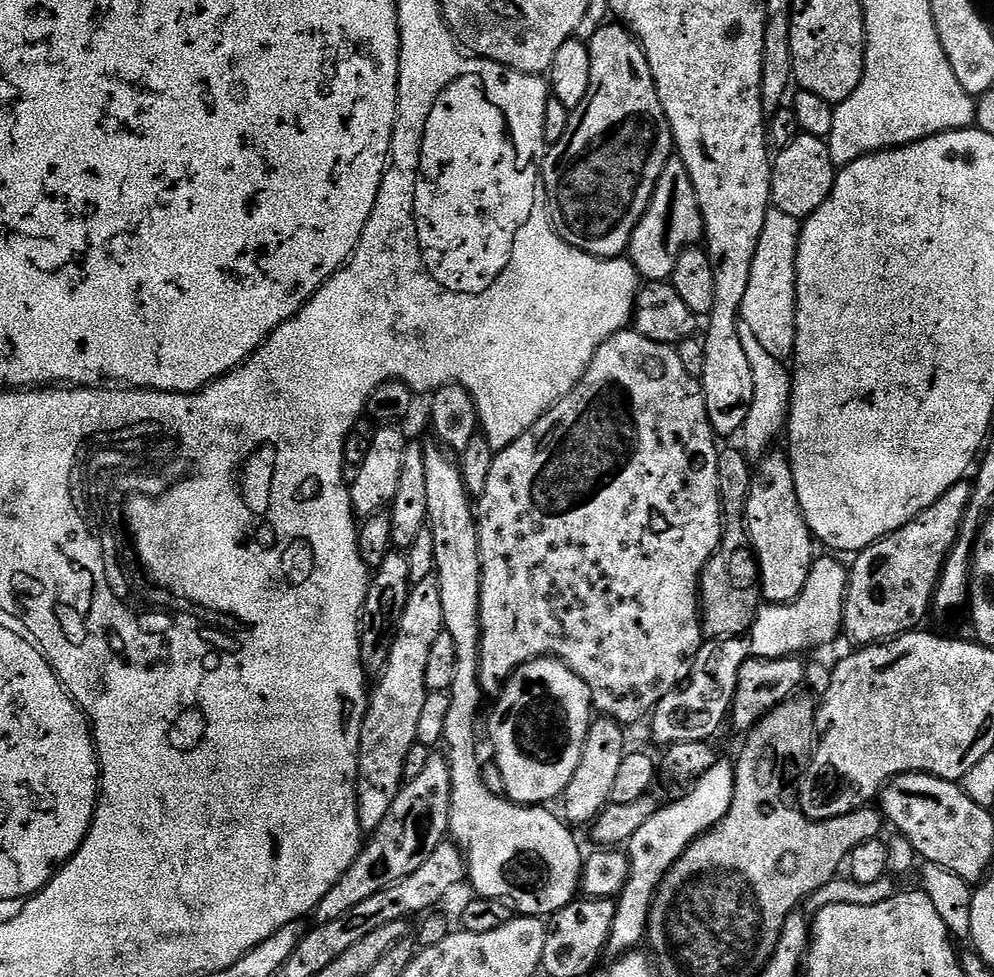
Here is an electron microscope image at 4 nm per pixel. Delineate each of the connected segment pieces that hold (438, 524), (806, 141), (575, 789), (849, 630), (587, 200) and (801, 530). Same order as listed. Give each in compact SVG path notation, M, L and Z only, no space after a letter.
M425 447L427 527L432 528L432 556L436 559L434 574L442 590L444 631L454 638L454 682L448 687L450 711L446 714L443 747L448 747L446 759L450 770L450 818L448 830L451 839L466 861L466 880L472 883L476 896L507 900L520 916L552 918L577 899L582 871L580 844L571 827L559 815L544 806L513 804L504 796L495 796L482 782L482 759L476 753L476 719L480 716L482 693L478 679L480 658L480 547L476 537L474 504L468 495L459 467L447 460L439 447Z
M801 134L790 146L779 149L771 161L772 199L771 207L782 214L807 218L826 202L836 181L838 166L830 158L825 141Z
M607 718L593 719L592 725L588 727L578 770L574 770L574 778L570 778L562 794L562 801L564 800L562 816L569 825L591 825L592 821L608 807L614 790L614 777L617 776L618 769L622 767L622 758L626 755L624 732L625 729L617 720Z
M967 479L959 480L938 498L938 502L906 522L906 526L875 540L853 559L856 561L850 564L848 573L842 629L843 635L853 640L853 645L867 646L894 640L923 625L920 623L924 615L929 615L944 563L972 501L972 490L973 485Z
M608 22L605 23L603 28L599 28L592 40L587 41L587 45L590 50L590 90L579 109L578 115L580 117L577 120L575 117L574 123L565 136L557 144L553 144L547 149L542 161L542 183L544 193L548 195L548 215L552 218L552 227L555 228L556 233L566 243L578 250L588 252L592 256L598 256L602 260L614 260L623 257L627 253L628 243L632 240L634 230L638 226L638 222L644 217L644 211L648 209L648 203L652 201L658 178L662 174L666 162L674 154L674 141L668 119L662 110L662 102L656 93L654 78L650 74L650 66L646 62L644 51L640 49L640 43L636 41L636 37L623 24Z
M769 451L755 465L744 514L752 551L760 565L763 599L770 604L789 604L802 594L802 586L806 586L814 559L814 537L804 521L804 511L800 509L792 463L783 451L776 451Z

